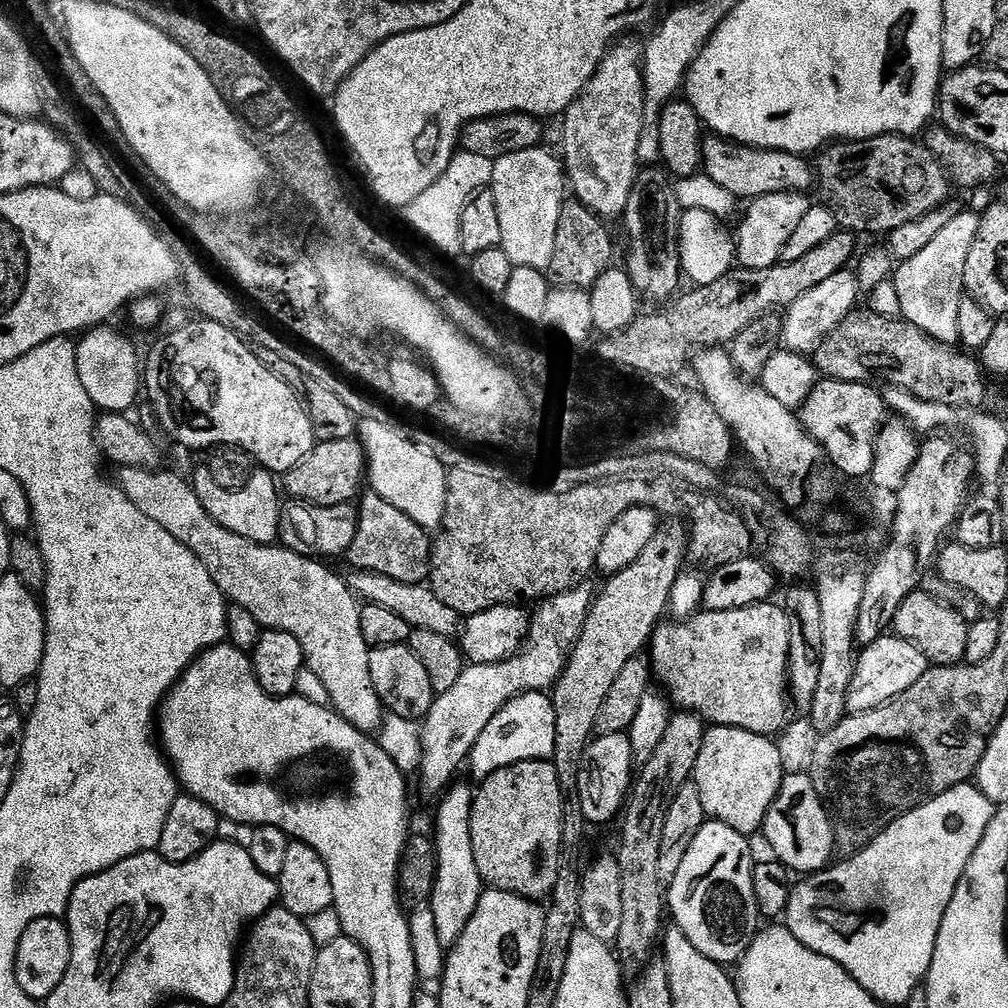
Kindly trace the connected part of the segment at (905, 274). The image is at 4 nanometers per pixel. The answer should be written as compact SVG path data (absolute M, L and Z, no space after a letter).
M961 210L914 258L903 261L895 269L894 283L898 290L898 300L903 319L909 320L918 330L930 338L944 344L959 345L958 306L966 295L964 291L964 271L970 246L978 234L980 216L971 210Z

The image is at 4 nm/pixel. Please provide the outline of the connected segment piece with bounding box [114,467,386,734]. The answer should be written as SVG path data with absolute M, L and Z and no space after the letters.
M121 467L116 472L118 474L114 476L114 480L126 494L126 498L134 502L134 506L138 506L138 510L142 510L142 514L146 514L150 522L158 522L162 530L174 534L178 542L182 542L197 556L202 566L210 570L210 578L214 578L220 593L231 603L246 606L246 610L250 610L250 614L254 614L254 618L258 618L258 622L265 629L277 628L286 634L294 634L294 638L302 642L307 671L322 682L331 707L343 720L350 722L360 732L379 733L380 725L384 723L386 709L374 690L374 682L370 682L370 658L368 657L370 649L362 638L361 605L357 597L353 596L347 579L343 575L335 576L324 565L327 563L319 559L300 556L283 546L255 544L239 534L231 533L206 512L193 485L187 479L184 481L176 472L162 471Z

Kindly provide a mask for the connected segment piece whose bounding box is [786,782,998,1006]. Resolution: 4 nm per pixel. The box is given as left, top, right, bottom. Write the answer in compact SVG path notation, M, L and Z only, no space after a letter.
M969 782L954 786L946 794L942 794L938 798L918 806L910 814L898 818L898 822L894 822L886 831L878 834L878 838L874 838L874 842L870 842L870 846L863 848L857 856L841 859L839 861L841 864L839 862L833 863L822 872L805 875L801 879L804 881L801 884L799 881L792 889L786 913L786 927L792 931L794 938L798 938L798 942L802 942L802 946L806 946L810 950L814 950L818 954L822 954L826 958L841 964L875 1000L880 1001L881 1005L907 1005L908 1001L912 999L912 995L925 983L928 971L932 965L932 959L936 953L938 934L940 933L946 910L954 898L956 888L960 884L960 879L964 876L964 871L974 854L974 850L978 850L978 842L982 842L982 838L986 834L990 822L996 817L997 811L997 805L993 804L990 798L986 798L986 794L982 794L975 783Z

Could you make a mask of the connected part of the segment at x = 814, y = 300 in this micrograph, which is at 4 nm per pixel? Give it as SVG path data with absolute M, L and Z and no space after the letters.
M844 269L826 278L825 282L808 290L806 294L794 302L786 310L783 317L783 332L781 343L789 352L800 355L811 355L827 340L829 334L855 311L857 300L861 297L859 277L855 271Z

